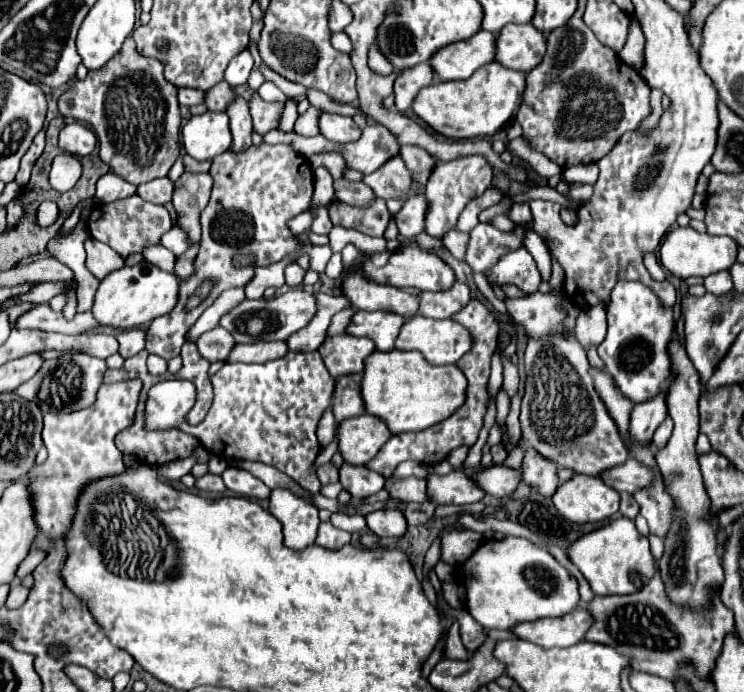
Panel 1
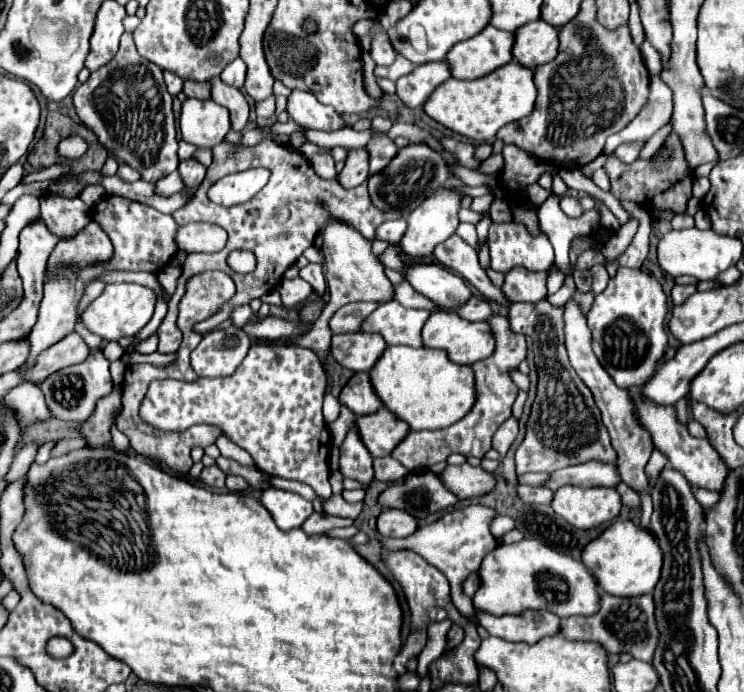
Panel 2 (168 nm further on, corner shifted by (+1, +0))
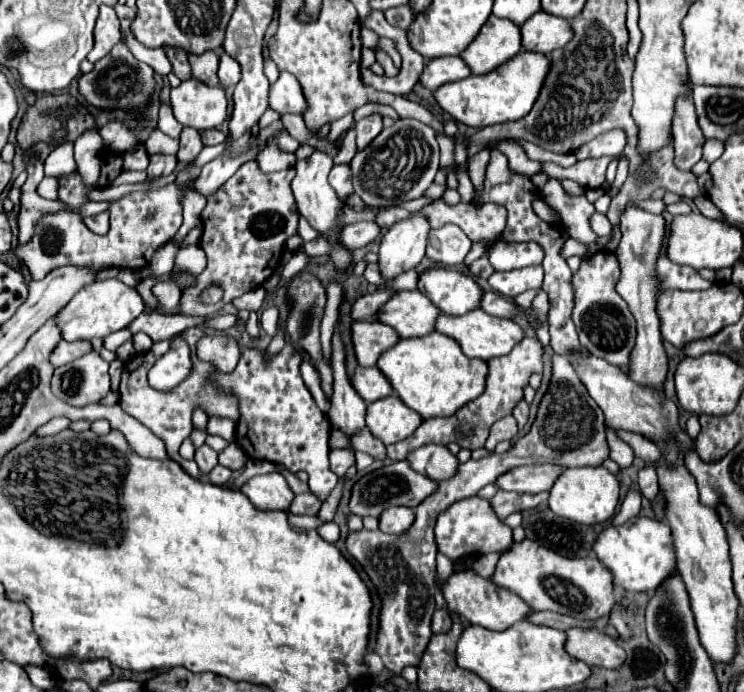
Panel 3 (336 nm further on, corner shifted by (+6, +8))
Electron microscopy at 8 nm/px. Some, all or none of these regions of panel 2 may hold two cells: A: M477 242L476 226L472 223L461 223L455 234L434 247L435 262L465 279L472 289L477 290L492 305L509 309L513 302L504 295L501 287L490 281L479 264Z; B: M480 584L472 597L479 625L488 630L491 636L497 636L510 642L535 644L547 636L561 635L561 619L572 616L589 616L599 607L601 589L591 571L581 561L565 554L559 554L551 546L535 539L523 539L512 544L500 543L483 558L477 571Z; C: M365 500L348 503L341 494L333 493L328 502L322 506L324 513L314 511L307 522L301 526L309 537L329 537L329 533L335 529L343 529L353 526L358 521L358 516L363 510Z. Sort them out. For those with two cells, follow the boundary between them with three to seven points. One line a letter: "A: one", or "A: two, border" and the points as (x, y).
A: two, border (455, 232), (459, 237), (477, 249)
B: two, border (478, 612), (502, 616), (505, 613), (519, 613), (528, 609), (547, 609), (560, 619)
C: two, border (323, 513), (349, 517), (354, 522)

